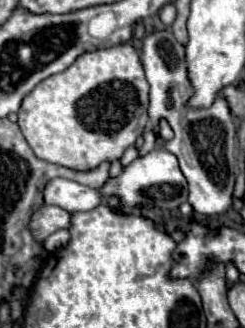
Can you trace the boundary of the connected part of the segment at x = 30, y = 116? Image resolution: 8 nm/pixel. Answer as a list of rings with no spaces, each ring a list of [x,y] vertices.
[[[122,43],[108,49],[96,49],[80,55],[80,59],[72,63],[72,67],[44,79],[44,83],[34,87],[34,91],[28,95],[28,99],[24,99],[18,111],[18,125],[28,145],[40,159],[70,167],[74,171],[92,171],[104,161],[114,163],[116,159],[120,159],[124,151],[132,147],[134,141],[144,133],[144,127],[150,121],[148,91],[150,87],[144,77],[144,67],[140,63],[138,51],[130,43]]]

